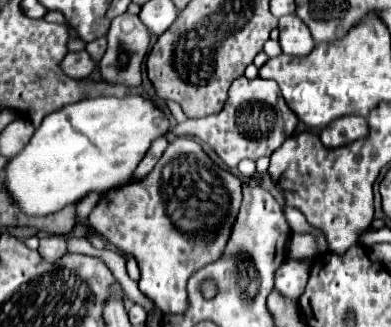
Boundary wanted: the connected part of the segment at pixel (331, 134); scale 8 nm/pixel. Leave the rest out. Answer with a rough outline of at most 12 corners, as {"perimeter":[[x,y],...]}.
{"perimeter":[[339,118],[321,130],[325,148],[341,148],[369,134],[365,118]]}

